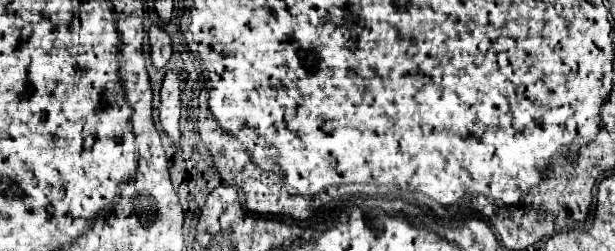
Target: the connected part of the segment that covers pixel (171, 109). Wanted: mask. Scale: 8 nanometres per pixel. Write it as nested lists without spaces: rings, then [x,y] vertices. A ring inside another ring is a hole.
[[[176,70],[168,72],[164,82],[162,82],[162,102],[160,102],[160,124],[162,130],[168,134],[168,138],[178,144],[180,140],[180,130],[178,130],[178,120],[180,120],[180,90],[182,90],[182,78]]]

